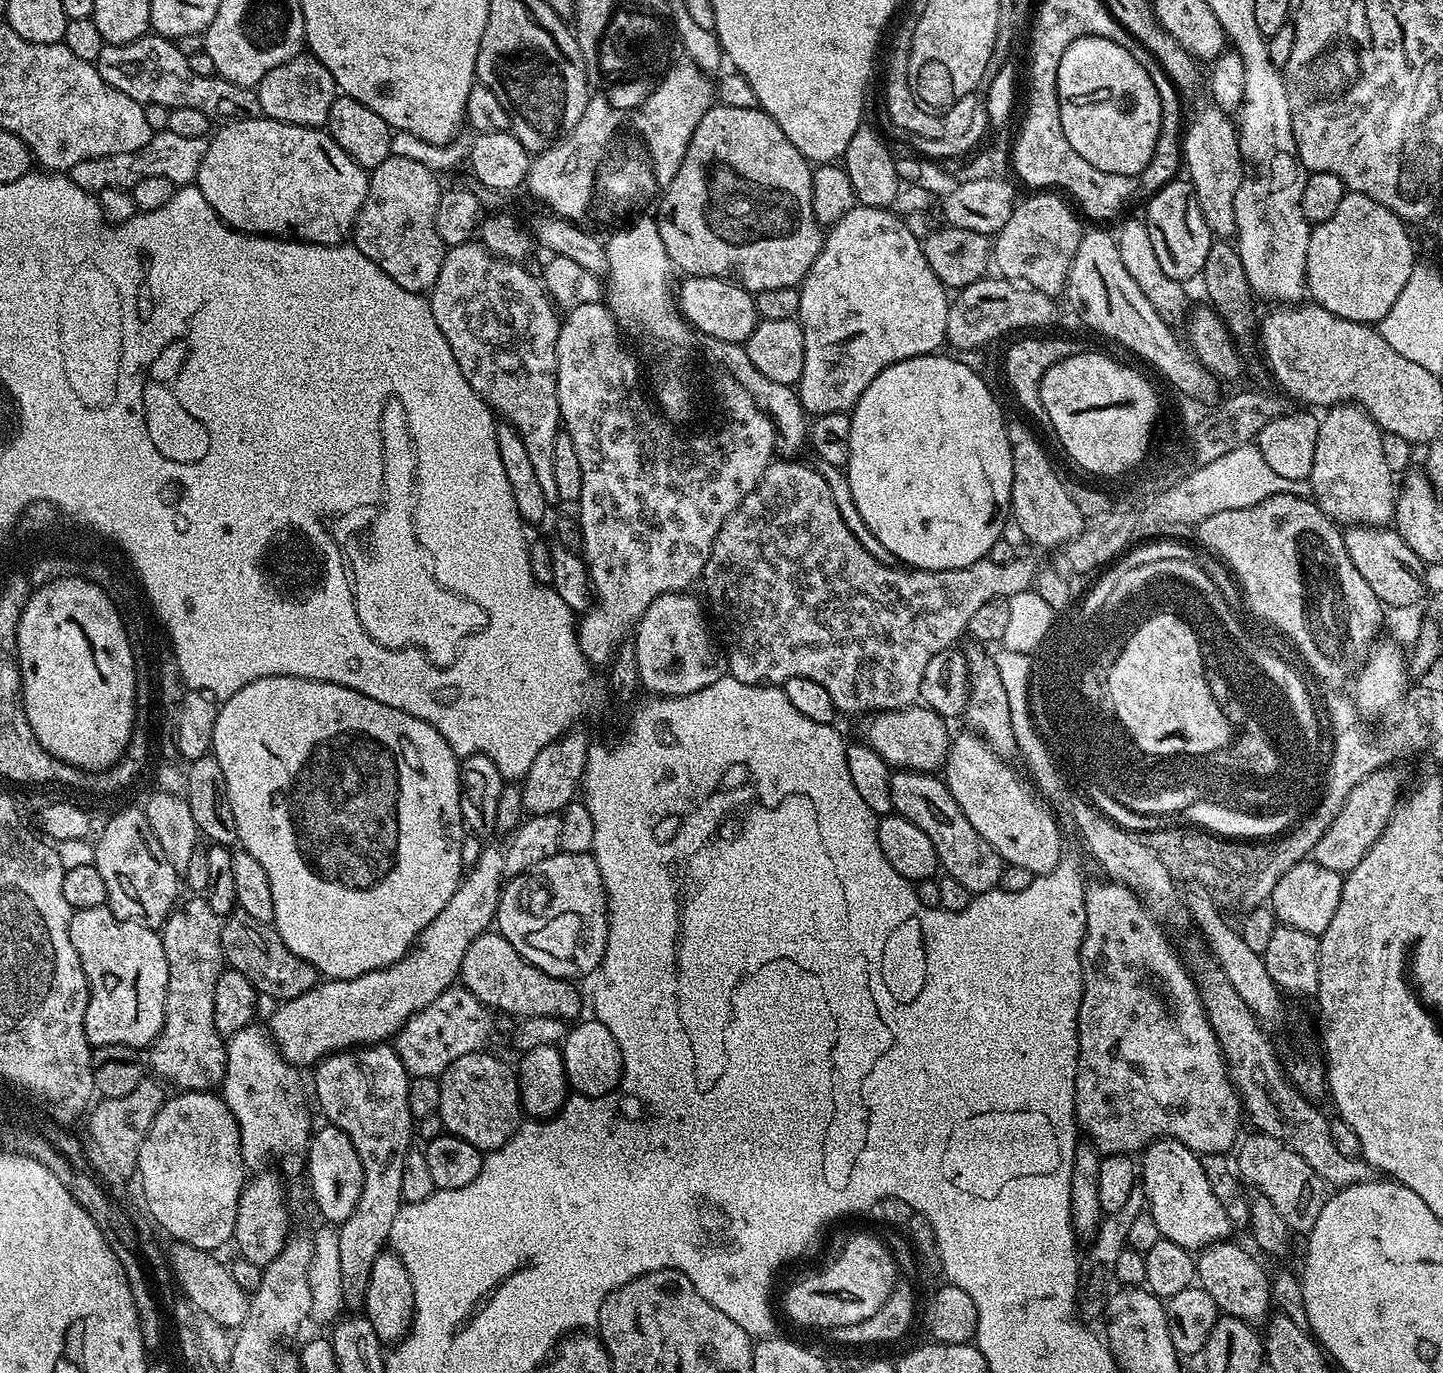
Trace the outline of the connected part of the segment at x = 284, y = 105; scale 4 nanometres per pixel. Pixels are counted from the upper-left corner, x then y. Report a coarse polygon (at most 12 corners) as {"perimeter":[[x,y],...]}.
{"perimeter":[[297,56],[264,85],[267,119],[327,125],[338,89],[330,70]]}

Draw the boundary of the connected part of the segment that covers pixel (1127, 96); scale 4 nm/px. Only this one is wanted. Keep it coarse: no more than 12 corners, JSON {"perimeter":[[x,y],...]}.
{"perimeter":[[1116,40],[1058,62],[1062,133],[1098,170],[1136,178],[1164,105]]}

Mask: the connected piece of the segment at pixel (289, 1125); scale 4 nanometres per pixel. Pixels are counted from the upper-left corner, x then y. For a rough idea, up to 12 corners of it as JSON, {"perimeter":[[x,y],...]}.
{"perimeter":[[267,1027],[227,1037],[222,1099],[245,1169],[308,1151],[301,1069]]}

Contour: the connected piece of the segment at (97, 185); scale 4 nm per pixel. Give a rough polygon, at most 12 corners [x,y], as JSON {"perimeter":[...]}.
{"perimeter":[[153,133],[138,151],[84,159],[82,189],[129,189],[144,178],[196,179],[207,141]]}

